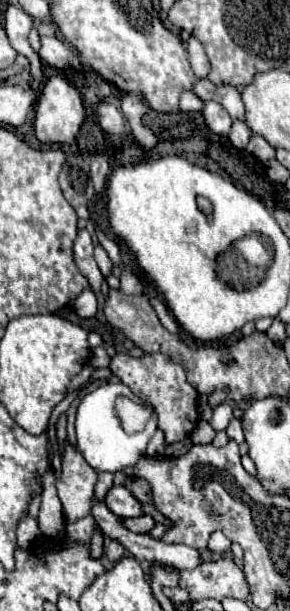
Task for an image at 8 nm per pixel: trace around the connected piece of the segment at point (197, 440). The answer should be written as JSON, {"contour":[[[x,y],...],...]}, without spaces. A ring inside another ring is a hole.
{"contour":[[[199,421],[189,439],[193,445],[203,445],[203,443],[211,443],[213,437],[215,437],[215,429],[207,421]]]}

